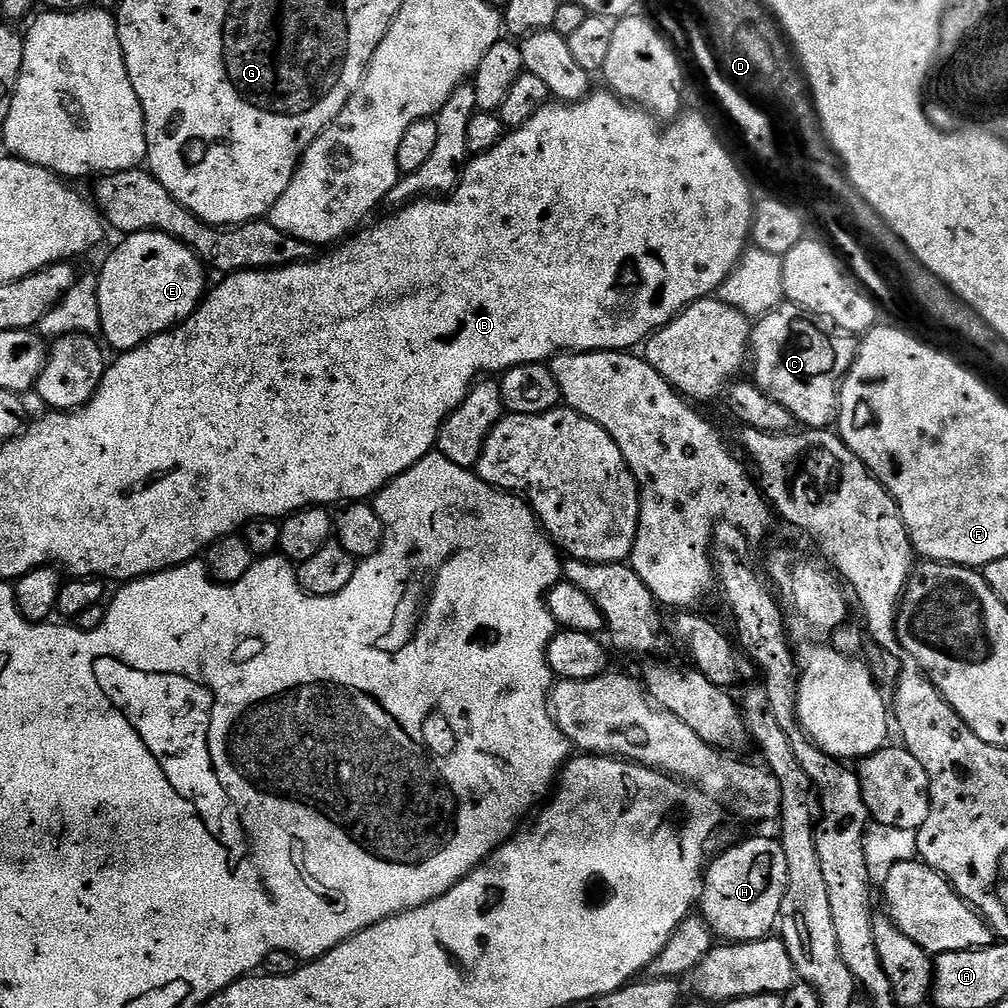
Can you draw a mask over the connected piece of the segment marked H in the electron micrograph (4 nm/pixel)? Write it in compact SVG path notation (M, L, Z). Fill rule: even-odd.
M756 836L753 840L744 840L741 844L726 849L713 864L711 861L707 865L698 901L699 915L704 917L708 927L724 942L741 944L771 937L780 919L780 903L787 881L786 850L782 850L779 839L772 837L771 840L768 836Z

